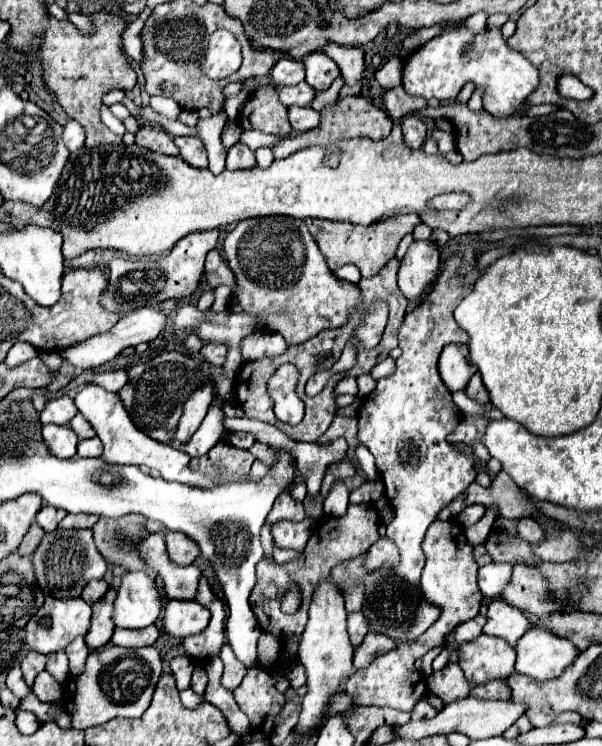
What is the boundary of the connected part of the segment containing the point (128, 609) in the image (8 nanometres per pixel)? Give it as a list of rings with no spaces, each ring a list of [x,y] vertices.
[[[125,572],[117,588],[113,622],[117,628],[145,628],[157,622],[161,596],[145,572]]]

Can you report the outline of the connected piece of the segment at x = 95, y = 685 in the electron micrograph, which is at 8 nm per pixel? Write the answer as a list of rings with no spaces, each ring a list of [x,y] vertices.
[[[107,644],[105,648],[91,652],[85,672],[67,684],[71,696],[65,702],[65,710],[71,716],[71,728],[85,730],[113,718],[139,718],[151,702],[161,672],[161,654],[155,646],[129,650]]]

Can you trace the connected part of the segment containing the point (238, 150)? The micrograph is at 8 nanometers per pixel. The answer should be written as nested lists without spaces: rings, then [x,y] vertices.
[[[237,142],[227,150],[227,168],[229,170],[243,170],[255,166],[255,154],[245,144]]]

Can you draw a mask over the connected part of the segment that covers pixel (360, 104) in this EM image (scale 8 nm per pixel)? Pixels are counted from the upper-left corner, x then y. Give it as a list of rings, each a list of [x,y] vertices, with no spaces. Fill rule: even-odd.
[[[347,96],[347,98],[339,98],[333,106],[325,106],[321,110],[321,122],[317,128],[309,130],[309,132],[303,132],[303,134],[295,134],[295,136],[287,136],[283,138],[281,142],[277,142],[275,146],[271,146],[271,150],[275,150],[275,158],[285,158],[305,146],[327,146],[335,140],[341,140],[341,138],[355,138],[355,136],[367,136],[371,140],[381,140],[381,138],[387,138],[389,132],[391,132],[391,118],[387,116],[385,110],[373,106],[365,96]]]

